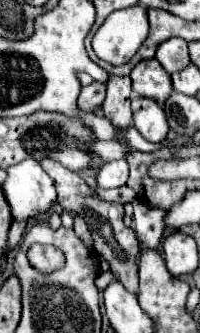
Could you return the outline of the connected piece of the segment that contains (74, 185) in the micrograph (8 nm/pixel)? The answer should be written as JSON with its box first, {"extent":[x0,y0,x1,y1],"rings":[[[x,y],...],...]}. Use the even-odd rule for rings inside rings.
{"extent":[40,159,140,295],"rings":[[[42,159],[40,161],[42,169],[52,177],[56,193],[58,193],[58,203],[64,211],[82,217],[88,223],[88,229],[92,233],[94,239],[94,251],[100,253],[108,263],[110,263],[110,271],[114,273],[114,277],[134,295],[138,295],[138,265],[136,265],[136,255],[140,251],[138,247],[138,237],[134,233],[134,229],[126,227],[122,221],[122,205],[118,203],[106,203],[100,201],[96,189],[92,189],[88,183],[84,183],[84,179],[72,171],[68,171],[62,163],[54,161],[54,159]]]}

